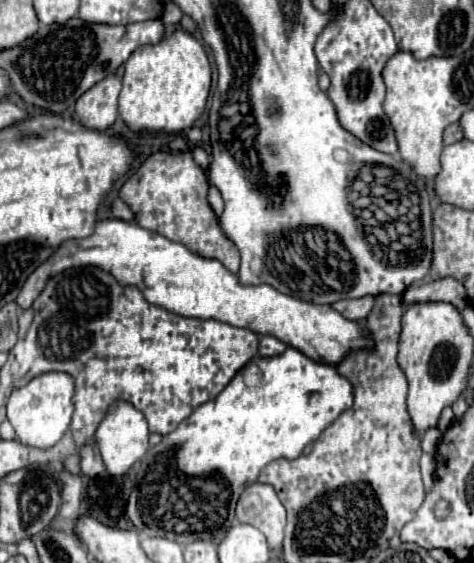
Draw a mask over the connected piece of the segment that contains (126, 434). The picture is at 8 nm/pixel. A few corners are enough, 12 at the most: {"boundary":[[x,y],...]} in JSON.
{"boundary":[[130,402],[106,410],[94,438],[106,470],[124,476],[148,450]]}

